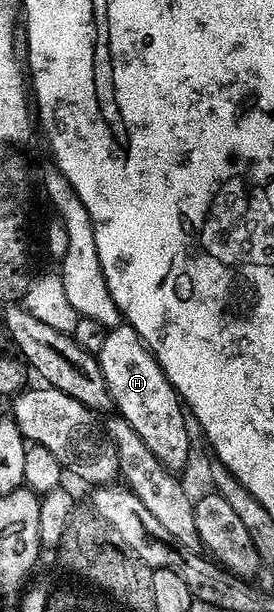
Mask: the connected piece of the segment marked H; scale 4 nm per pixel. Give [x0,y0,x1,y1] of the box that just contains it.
[97,324,191,472]

